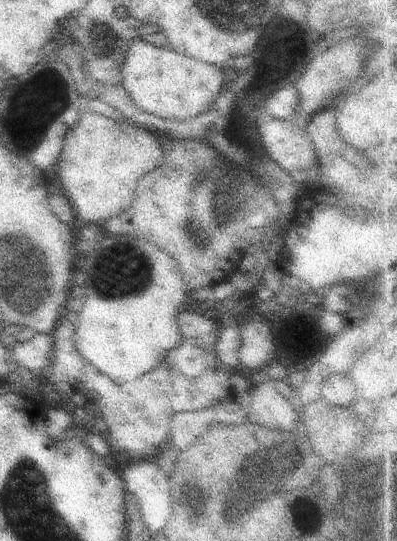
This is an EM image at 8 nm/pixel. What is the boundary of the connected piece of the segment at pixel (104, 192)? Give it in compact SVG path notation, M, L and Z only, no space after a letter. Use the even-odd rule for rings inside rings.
M86 104L81 109L79 121L67 130L65 137L56 173L78 218L88 223L107 223L129 210L135 201L140 178L165 164L163 141L157 133L126 119L118 123L90 111Z

